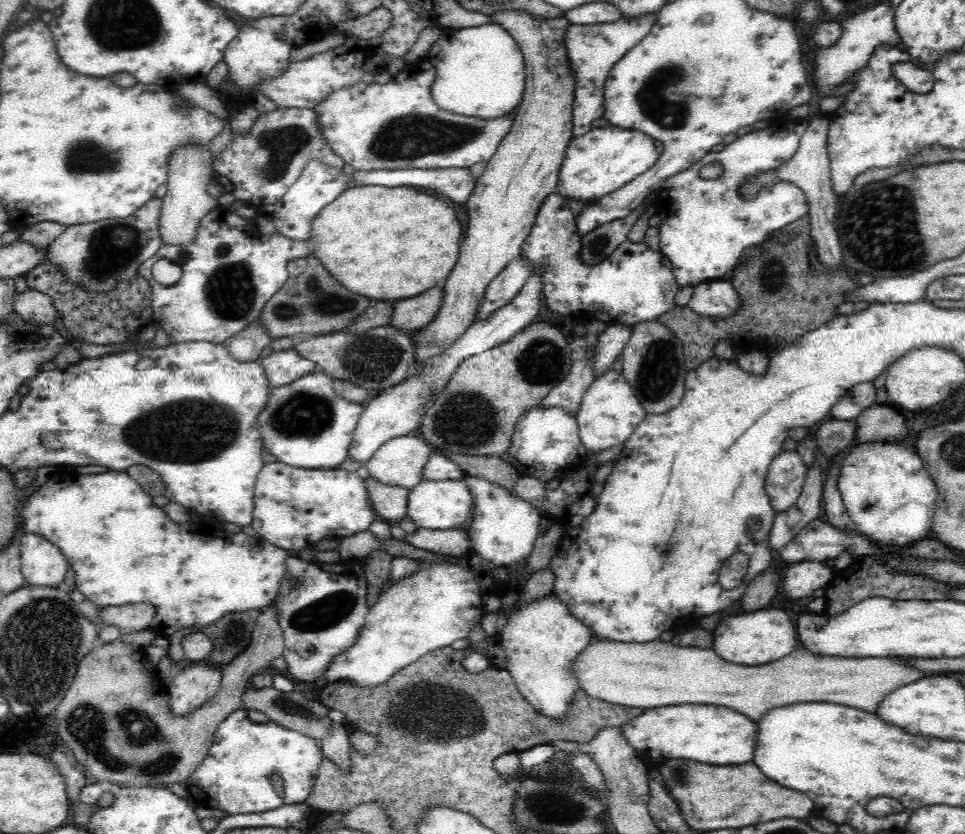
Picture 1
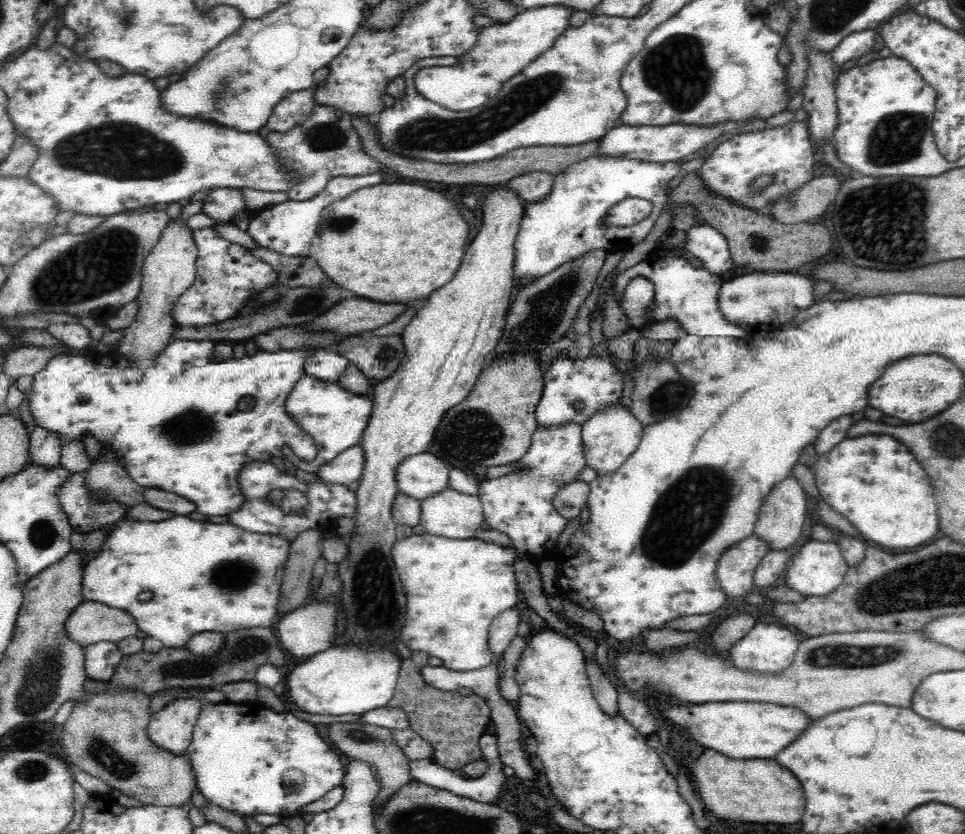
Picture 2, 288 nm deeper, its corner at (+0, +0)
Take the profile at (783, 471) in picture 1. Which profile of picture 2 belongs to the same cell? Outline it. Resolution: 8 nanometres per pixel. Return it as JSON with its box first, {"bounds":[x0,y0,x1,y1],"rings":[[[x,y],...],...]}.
{"bounds":[754,476,808,550],"rings":[[[788,476],[786,480],[782,480],[780,484],[776,484],[770,494],[766,496],[762,508],[760,508],[760,516],[756,520],[754,526],[754,536],[758,536],[760,540],[764,540],[772,550],[784,550],[790,548],[798,542],[802,528],[804,528],[804,518],[806,518],[806,498],[808,494],[804,494],[804,490],[800,488],[798,480],[794,476]]]}

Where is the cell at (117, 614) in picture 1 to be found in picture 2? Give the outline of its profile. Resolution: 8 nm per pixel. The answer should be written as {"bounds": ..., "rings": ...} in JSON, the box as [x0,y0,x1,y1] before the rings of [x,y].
{"bounds":[66,602,138,646],"rings":[[[82,602],[66,620],[66,634],[80,646],[96,642],[120,642],[124,638],[136,638],[138,624],[132,614],[106,604]]]}

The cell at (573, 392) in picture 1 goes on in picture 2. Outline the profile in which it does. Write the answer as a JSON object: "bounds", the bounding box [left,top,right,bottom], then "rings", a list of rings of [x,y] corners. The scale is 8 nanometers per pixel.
{"bounds":[478,422,588,558],"rings":[[[566,422],[562,426],[554,426],[554,428],[546,428],[546,426],[538,426],[532,434],[532,444],[530,450],[526,452],[526,456],[518,462],[518,470],[510,472],[508,476],[502,478],[494,478],[482,482],[480,490],[478,490],[478,498],[482,500],[484,506],[484,526],[486,532],[490,530],[498,530],[502,534],[506,534],[506,538],[510,538],[514,542],[514,548],[518,554],[530,554],[530,556],[538,556],[538,558],[546,558],[546,556],[554,556],[554,548],[558,546],[558,536],[566,530],[566,524],[570,520],[564,520],[552,506],[552,496],[556,492],[560,492],[560,488],[568,486],[570,482],[576,480],[576,476],[588,466],[586,458],[584,458],[584,442],[582,442],[582,424],[578,422]]]}

